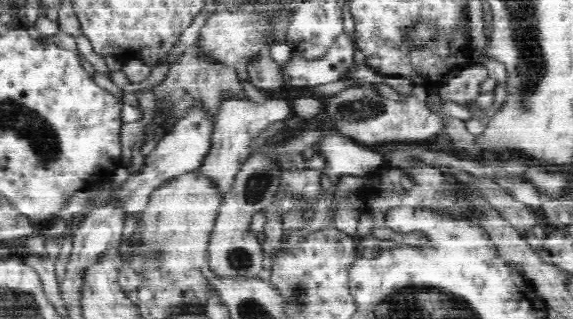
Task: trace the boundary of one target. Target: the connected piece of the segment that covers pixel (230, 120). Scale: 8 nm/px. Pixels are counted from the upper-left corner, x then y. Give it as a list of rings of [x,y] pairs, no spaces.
[[[267,93],[267,97],[268,101],[265,103],[227,99],[215,118],[213,131],[210,134],[210,148],[206,158],[202,160],[202,164],[198,168],[198,173],[214,185],[216,193],[220,195],[220,206],[225,201],[225,194],[232,190],[242,165],[250,157],[248,142],[258,132],[262,132],[262,128],[266,128],[270,122],[288,118],[293,112],[292,105],[288,104],[285,99],[275,98],[272,93]]]

